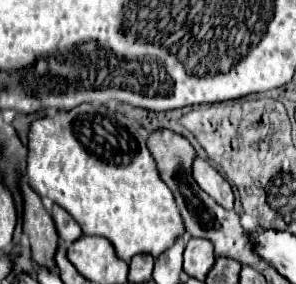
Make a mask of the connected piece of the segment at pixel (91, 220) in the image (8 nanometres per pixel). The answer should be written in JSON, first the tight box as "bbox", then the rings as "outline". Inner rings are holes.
{"bbox":[27,103,183,261],"outline":[[[85,103],[85,105],[79,105],[79,107],[73,107],[69,111],[57,111],[55,117],[43,117],[43,119],[35,119],[29,127],[29,155],[27,155],[27,179],[29,179],[29,185],[41,195],[41,197],[49,197],[53,203],[57,203],[59,207],[63,207],[81,227],[83,235],[101,235],[105,239],[109,239],[117,251],[117,255],[123,259],[123,261],[129,261],[133,255],[137,253],[151,253],[153,257],[159,255],[159,251],[163,251],[163,247],[169,247],[171,241],[175,241],[175,235],[179,235],[179,231],[183,231],[183,223],[181,223],[181,215],[179,215],[179,209],[175,207],[175,199],[169,191],[169,187],[165,187],[165,183],[161,181],[159,177],[159,171],[155,167],[155,161],[147,149],[147,143],[145,143],[145,135],[139,131],[139,127],[135,127],[135,121],[131,121],[129,117],[121,115],[121,113],[115,113],[115,111],[109,111],[103,103]]]}

